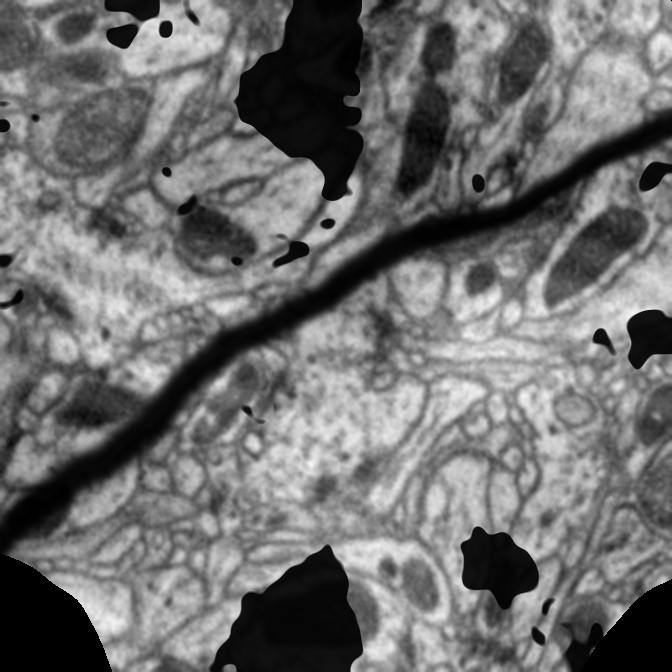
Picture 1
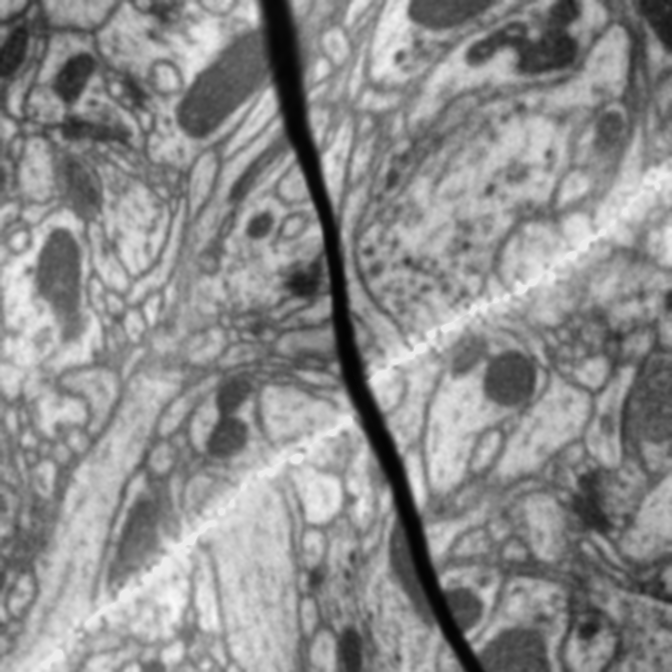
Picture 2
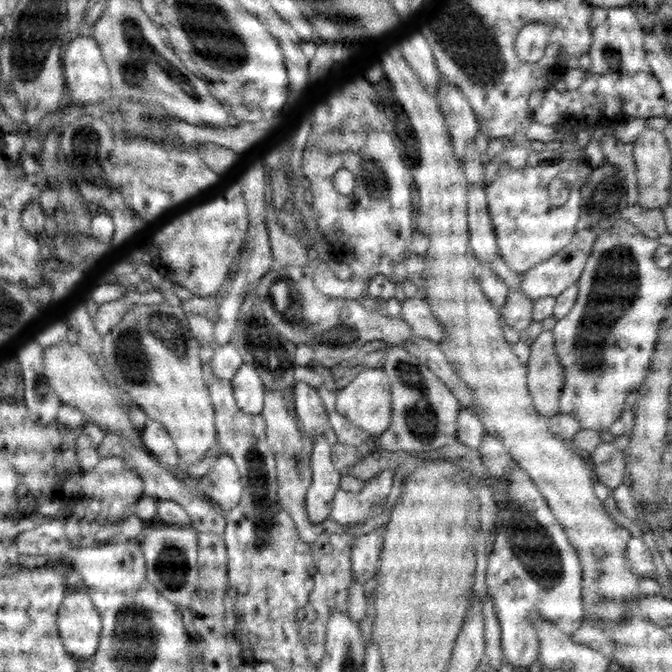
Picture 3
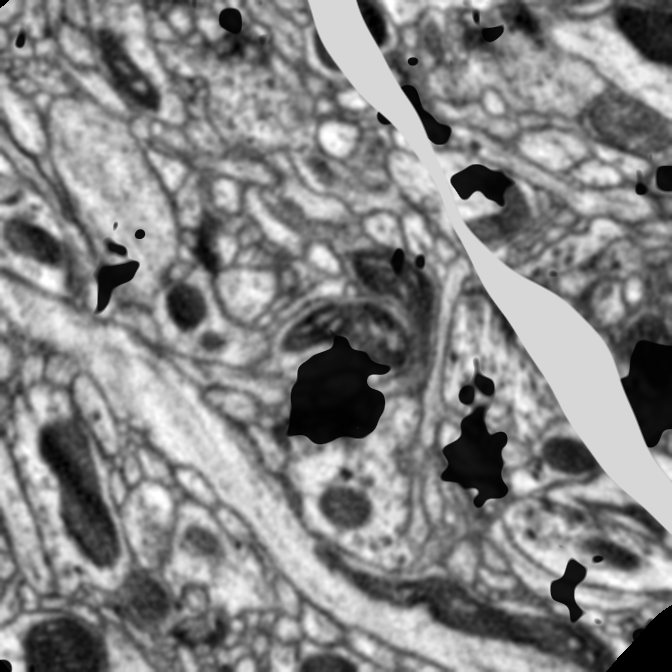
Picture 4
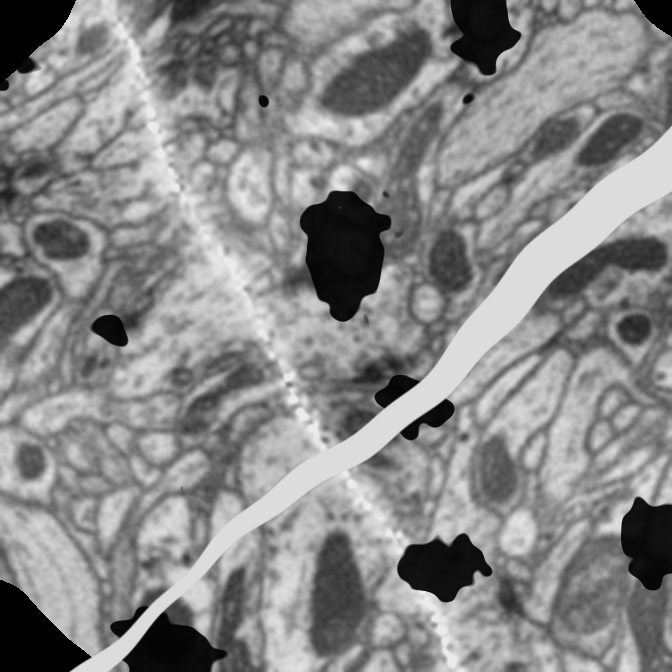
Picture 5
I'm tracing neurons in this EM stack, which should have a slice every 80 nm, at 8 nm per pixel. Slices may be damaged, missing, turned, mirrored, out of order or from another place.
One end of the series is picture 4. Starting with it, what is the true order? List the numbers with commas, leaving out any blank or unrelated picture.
4, 3, 2, 1, 5

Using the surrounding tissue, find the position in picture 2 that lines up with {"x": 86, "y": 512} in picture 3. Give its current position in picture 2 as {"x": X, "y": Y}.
{"x": 571, "y": 540}

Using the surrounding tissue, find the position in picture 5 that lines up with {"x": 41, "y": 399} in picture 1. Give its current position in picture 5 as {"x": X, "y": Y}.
{"x": 343, "y": 657}

